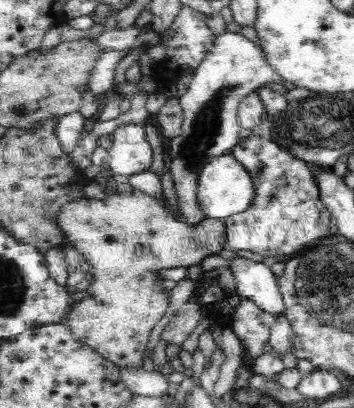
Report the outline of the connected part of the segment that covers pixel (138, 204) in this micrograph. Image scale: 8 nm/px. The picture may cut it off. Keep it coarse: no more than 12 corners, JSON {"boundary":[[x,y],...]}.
{"boundary":[[134,190],[56,222],[92,266],[65,322],[142,367],[164,268],[227,248],[225,219],[178,222]]}

